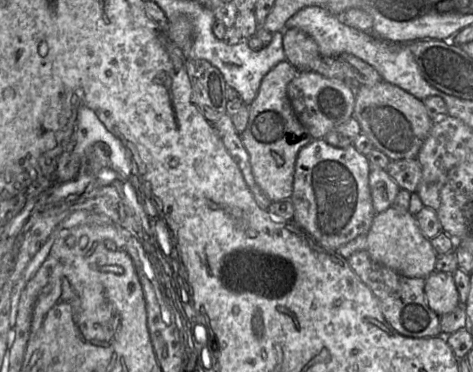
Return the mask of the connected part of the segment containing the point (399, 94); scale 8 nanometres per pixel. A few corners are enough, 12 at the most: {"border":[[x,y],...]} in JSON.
{"border":[[385,80],[357,85],[353,117],[391,161],[417,158],[425,104]]}

